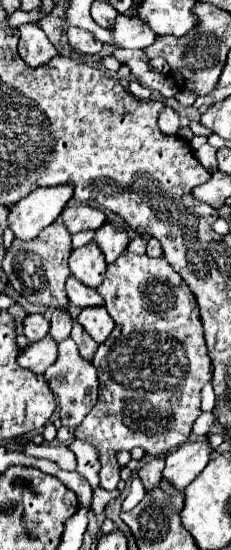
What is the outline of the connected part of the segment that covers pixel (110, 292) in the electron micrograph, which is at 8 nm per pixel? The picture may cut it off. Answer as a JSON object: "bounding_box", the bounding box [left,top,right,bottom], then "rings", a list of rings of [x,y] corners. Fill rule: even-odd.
{"bounding_box":[75,252,211,490],"rings":[[[123,252],[113,264],[107,266],[105,282],[97,288],[97,292],[103,294],[105,308],[115,320],[115,328],[109,338],[99,344],[93,356],[93,366],[99,374],[99,398],[95,408],[91,408],[83,424],[75,430],[75,438],[97,448],[101,462],[99,486],[105,490],[117,490],[121,480],[117,452],[141,446],[151,456],[165,456],[167,452],[189,442],[193,422],[201,414],[201,388],[207,380],[211,380],[211,360],[203,340],[203,322],[197,300],[163,256],[149,258]]]}

